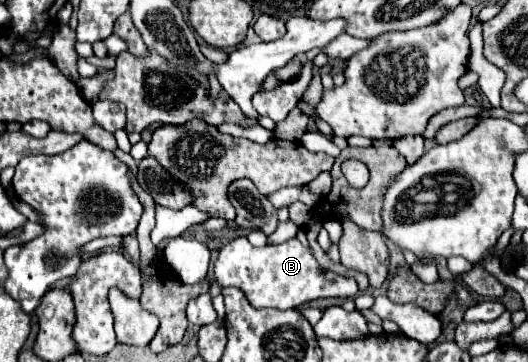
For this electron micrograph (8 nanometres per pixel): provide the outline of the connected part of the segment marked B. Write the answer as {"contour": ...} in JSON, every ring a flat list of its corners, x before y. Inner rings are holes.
{"contour":[[237,237,227,243,215,261,215,283,225,287,241,289,253,307,277,307,277,309,297,309,303,303,323,299,323,297,347,297,357,295,355,279,327,273,315,261,311,249,303,247,299,239,289,239,281,245,253,247,245,237]]}

